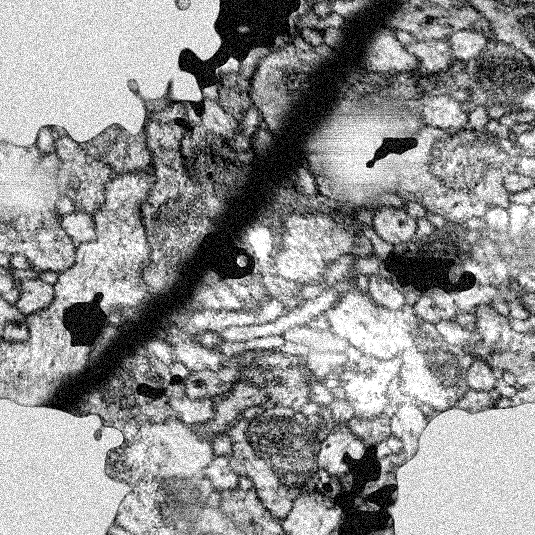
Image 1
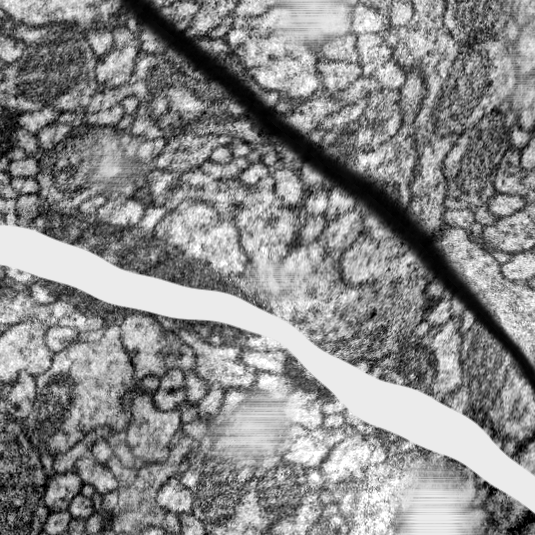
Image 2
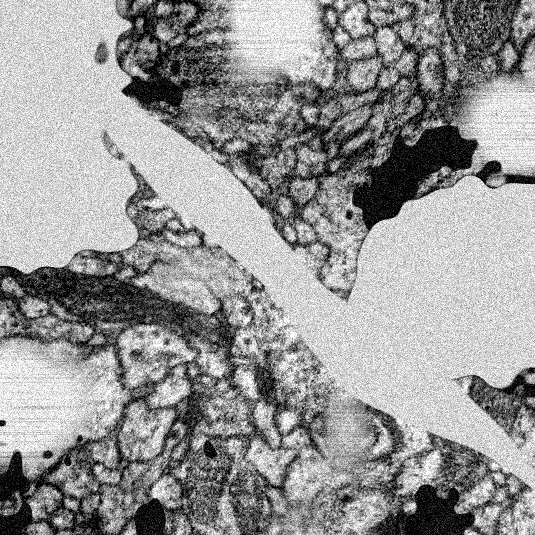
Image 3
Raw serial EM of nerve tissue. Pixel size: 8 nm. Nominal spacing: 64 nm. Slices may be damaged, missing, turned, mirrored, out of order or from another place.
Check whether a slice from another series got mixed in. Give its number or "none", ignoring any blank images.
none

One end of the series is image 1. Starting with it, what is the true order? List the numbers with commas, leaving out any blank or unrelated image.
1, 2, 3

